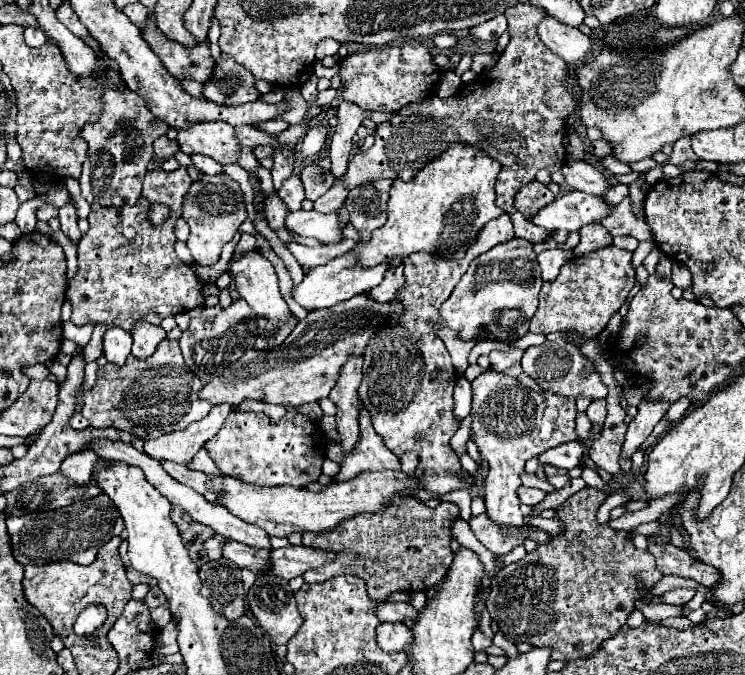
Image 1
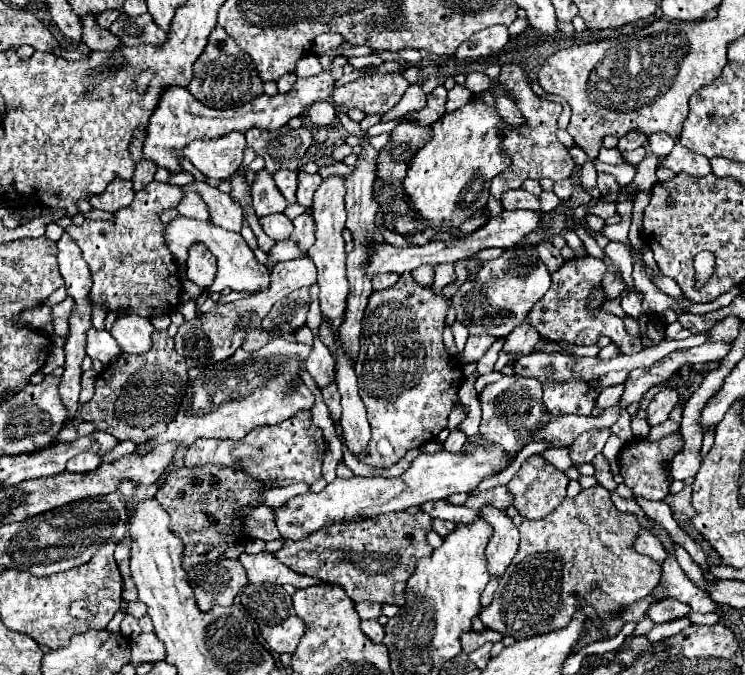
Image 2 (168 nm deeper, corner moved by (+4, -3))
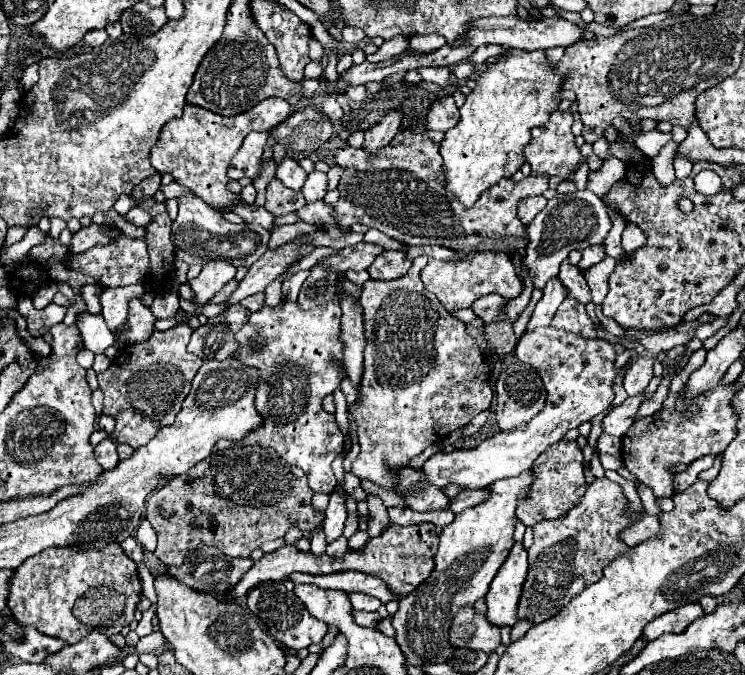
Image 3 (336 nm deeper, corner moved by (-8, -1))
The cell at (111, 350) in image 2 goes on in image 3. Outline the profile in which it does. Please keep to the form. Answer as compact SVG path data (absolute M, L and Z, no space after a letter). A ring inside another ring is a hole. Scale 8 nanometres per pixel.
M78 314L76 326L84 338L84 348L92 350L94 354L104 354L104 350L116 342L116 336L108 330L102 314Z

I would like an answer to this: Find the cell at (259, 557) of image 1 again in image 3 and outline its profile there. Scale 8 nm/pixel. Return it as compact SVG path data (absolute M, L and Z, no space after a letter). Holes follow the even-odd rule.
M334 572L326 576L308 576L308 574L298 574L290 576L294 584L316 584L320 588L332 588L332 590L342 590L342 592L364 592L374 598L378 598L382 604L388 604L390 600L402 600L402 596L394 594L384 580L364 574L364 572Z

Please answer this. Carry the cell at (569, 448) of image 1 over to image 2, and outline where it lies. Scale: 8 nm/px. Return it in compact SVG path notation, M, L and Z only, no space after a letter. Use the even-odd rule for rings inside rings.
M602 430L596 434L580 434L580 438L576 438L576 442L570 446L570 458L574 466L592 462L592 458L604 448L610 434L610 430Z

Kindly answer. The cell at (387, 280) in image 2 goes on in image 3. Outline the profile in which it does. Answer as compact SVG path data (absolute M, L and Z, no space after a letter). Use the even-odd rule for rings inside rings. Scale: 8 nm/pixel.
M384 250L368 268L368 274L374 280L396 280L408 272L412 262L406 258L406 252Z

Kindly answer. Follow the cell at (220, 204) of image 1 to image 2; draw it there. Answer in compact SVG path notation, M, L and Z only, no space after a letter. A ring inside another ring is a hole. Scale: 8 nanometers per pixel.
M198 242L190 246L188 260L186 260L186 274L200 288L206 288L212 284L216 276L216 258L204 244Z

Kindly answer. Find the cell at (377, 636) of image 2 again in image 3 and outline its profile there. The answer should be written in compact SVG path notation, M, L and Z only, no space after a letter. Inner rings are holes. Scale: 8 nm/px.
M352 612L352 616L358 626L368 626L368 628L376 628L376 622L380 620L378 612Z

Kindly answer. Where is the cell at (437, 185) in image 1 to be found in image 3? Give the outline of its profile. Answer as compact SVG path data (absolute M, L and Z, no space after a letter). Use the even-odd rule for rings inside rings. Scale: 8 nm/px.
M506 50L478 76L476 88L460 108L460 122L446 132L440 144L446 188L464 206L470 208L484 190L500 178L510 178L526 162L524 146L528 144L530 128L544 124L558 110L564 80L566 76L556 72L544 50Z

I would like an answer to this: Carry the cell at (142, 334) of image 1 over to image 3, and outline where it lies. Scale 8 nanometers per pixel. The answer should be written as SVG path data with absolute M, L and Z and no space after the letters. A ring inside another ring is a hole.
M132 298L128 302L130 306L130 316L128 316L128 324L130 324L130 330L120 334L118 340L122 344L134 344L134 342L142 342L142 340L148 340L150 332L154 330L154 314L150 312L148 306L144 306L140 302L140 298Z

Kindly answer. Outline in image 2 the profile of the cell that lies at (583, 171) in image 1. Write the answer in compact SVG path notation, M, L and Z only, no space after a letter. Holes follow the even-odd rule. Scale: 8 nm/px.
M568 176L568 178L564 178L564 180L554 182L554 194L556 194L560 200L568 200L568 198L572 196L574 188L576 188L576 186L574 186L572 176Z

